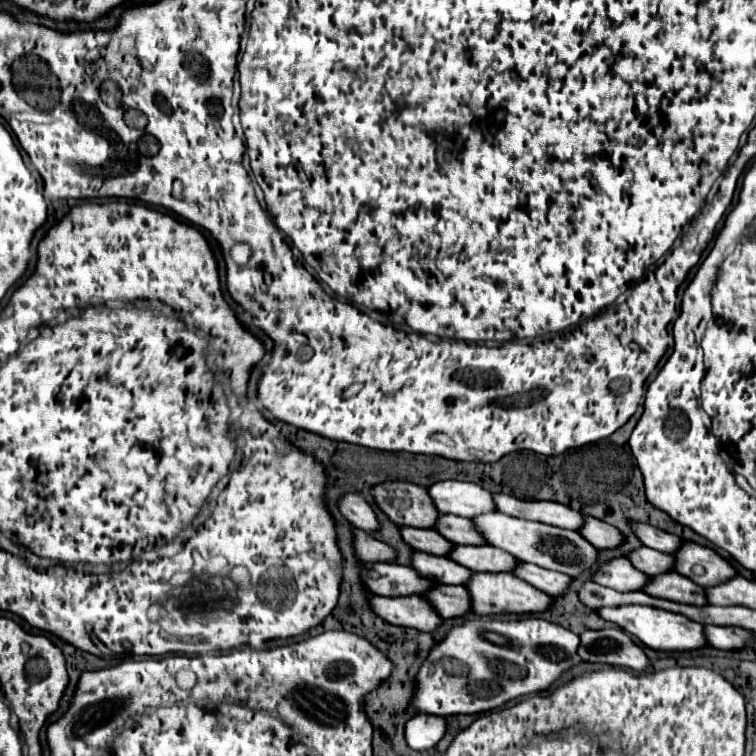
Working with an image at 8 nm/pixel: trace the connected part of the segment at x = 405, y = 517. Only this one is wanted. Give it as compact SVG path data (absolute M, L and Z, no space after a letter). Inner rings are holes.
M386 481L372 487L372 495L382 513L398 527L434 527L438 519L436 507L428 499L428 491L408 481Z

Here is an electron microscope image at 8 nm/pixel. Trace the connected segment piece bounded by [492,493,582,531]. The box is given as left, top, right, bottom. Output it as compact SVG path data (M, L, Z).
M494 493L492 499L496 505L496 511L518 519L548 523L562 529L574 529L574 531L582 523L582 515L578 511L572 511L570 507L564 507L562 503L556 503L556 501L522 501L506 493Z

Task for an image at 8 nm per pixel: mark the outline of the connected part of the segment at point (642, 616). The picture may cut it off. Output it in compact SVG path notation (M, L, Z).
M622 605L622 607L602 607L596 611L602 619L618 625L626 633L640 639L646 647L656 651L690 651L706 645L706 639L702 635L702 625L694 623L690 619L684 619L684 615L670 613L664 609L648 607L648 605Z

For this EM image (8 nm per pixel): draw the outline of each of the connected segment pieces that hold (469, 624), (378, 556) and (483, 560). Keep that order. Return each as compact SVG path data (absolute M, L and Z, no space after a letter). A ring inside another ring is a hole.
M538 617L464 621L462 625L454 625L446 633L446 637L430 649L426 661L414 677L414 693L410 703L414 705L414 709L430 715L484 713L496 709L508 703L510 699L548 689L560 677L562 671L582 661L576 655L578 643L580 639L572 631Z
M352 529L352 543L356 559L364 561L394 561L394 549L362 529Z
M454 545L448 559L470 571L510 571L516 565L516 557L492 545Z

